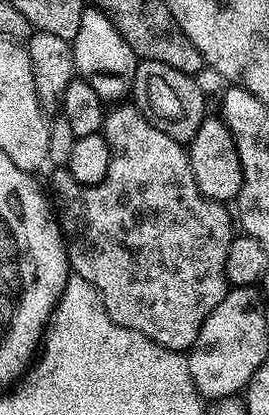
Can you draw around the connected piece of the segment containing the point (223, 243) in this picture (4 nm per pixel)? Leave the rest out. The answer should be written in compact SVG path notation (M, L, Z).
M121 103L110 108L105 115L103 136L107 139L113 158L111 159L111 167L107 167L107 175L102 181L97 185L80 185L70 175L68 168L57 167L52 170L53 193L51 189L51 197L55 202L55 217L56 220L60 221L61 231L65 235L65 244L69 251L70 270L76 276L87 279L87 283L95 286L98 293L101 294L101 302L105 304L107 315L111 315L111 319L115 323L119 323L131 331L139 331L143 335L147 335L147 339L151 339L163 347L188 351L193 348L195 339L199 335L207 315L211 315L211 311L215 311L215 307L219 307L219 303L223 303L226 293L231 288L228 275L225 273L225 264L227 263L227 251L231 247L235 236L235 221L230 210L228 213L225 210L228 208L222 202L204 197L199 191L199 187L195 183L195 175L191 171L186 146L182 142L171 139L171 135L159 131L159 127L155 127L136 104L134 104L135 106L125 104Z

